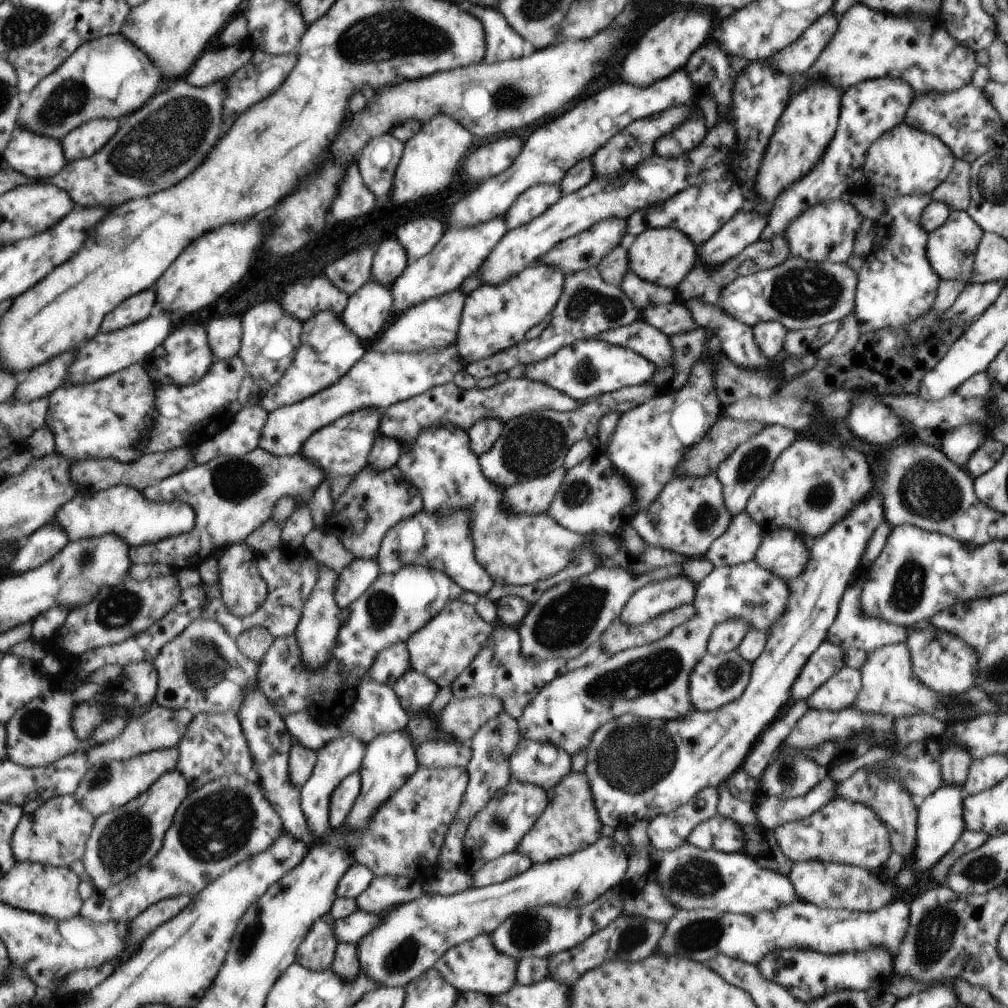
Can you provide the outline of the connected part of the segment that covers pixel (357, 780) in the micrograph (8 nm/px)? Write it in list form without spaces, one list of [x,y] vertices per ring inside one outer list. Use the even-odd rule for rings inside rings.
[[[357,771],[352,772],[335,789],[330,804],[330,823],[335,829],[341,828],[350,816],[353,804],[357,802],[358,795],[361,793],[361,774]]]

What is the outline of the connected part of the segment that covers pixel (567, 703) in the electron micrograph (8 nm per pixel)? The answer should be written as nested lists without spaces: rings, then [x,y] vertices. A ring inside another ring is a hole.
[[[754,560],[736,565],[713,567],[713,570],[695,585],[693,602],[697,614],[669,634],[653,643],[631,647],[593,664],[576,668],[550,680],[531,699],[517,719],[518,731],[523,739],[549,743],[563,749],[569,756],[585,751],[593,734],[602,724],[617,717],[627,720],[630,716],[642,719],[679,720],[690,715],[694,705],[690,703],[689,678],[698,660],[705,655],[713,628],[725,619],[741,619],[750,625],[749,629],[768,628],[782,615],[788,597],[786,582],[774,577],[772,572],[761,568]]]

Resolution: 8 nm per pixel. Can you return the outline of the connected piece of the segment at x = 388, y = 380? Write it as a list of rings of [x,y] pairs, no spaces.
[[[455,344],[436,353],[377,352],[368,350],[351,370],[333,386],[298,402],[269,413],[262,429],[260,447],[275,456],[293,456],[302,452],[306,442],[321,429],[362,408],[387,408],[410,399],[431,387],[448,382],[455,372],[463,370]]]

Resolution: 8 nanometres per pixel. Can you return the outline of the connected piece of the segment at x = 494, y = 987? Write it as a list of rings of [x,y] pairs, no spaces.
[[[489,933],[451,947],[433,967],[459,993],[483,993],[493,998],[506,993],[517,982],[517,958],[495,948]]]

